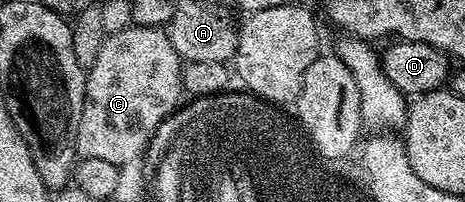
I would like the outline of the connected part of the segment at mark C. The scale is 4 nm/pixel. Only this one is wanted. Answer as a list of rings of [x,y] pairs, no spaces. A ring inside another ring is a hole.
[[[133,24],[117,34],[107,35],[98,60],[86,70],[84,111],[76,137],[77,155],[110,160],[110,164],[121,168],[136,157],[139,159],[155,130],[181,105],[181,69],[181,56],[168,39],[167,29]]]

